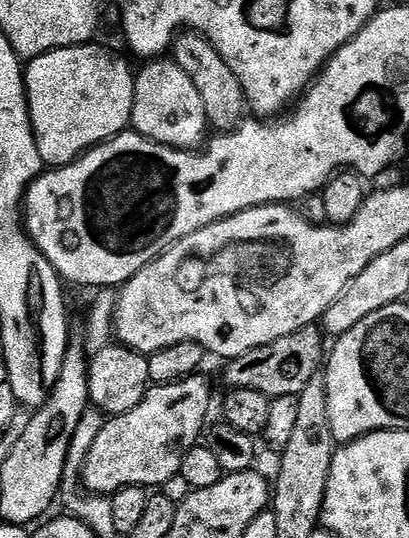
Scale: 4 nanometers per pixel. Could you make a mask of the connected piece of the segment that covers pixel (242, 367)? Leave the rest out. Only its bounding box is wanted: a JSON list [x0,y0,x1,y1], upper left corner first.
[224,325,322,400]

